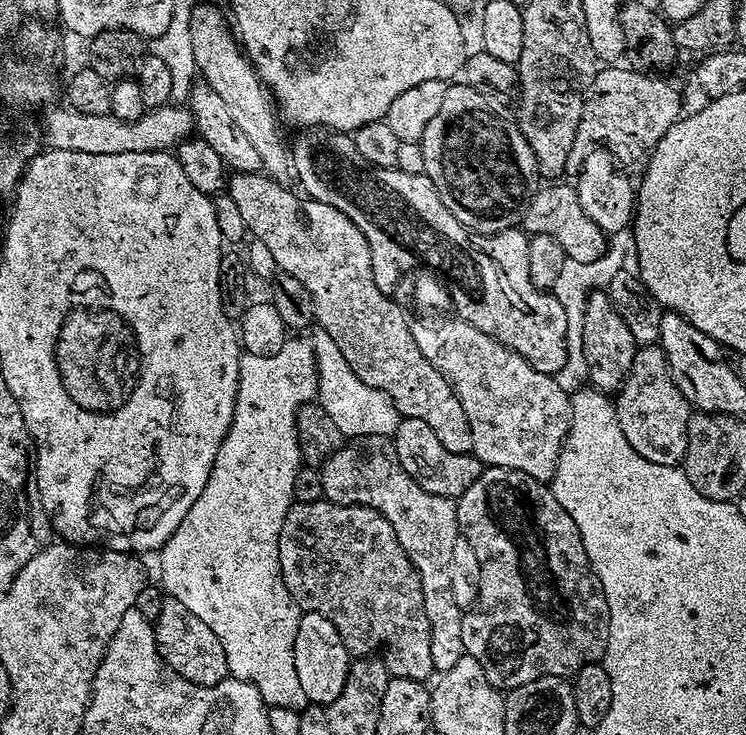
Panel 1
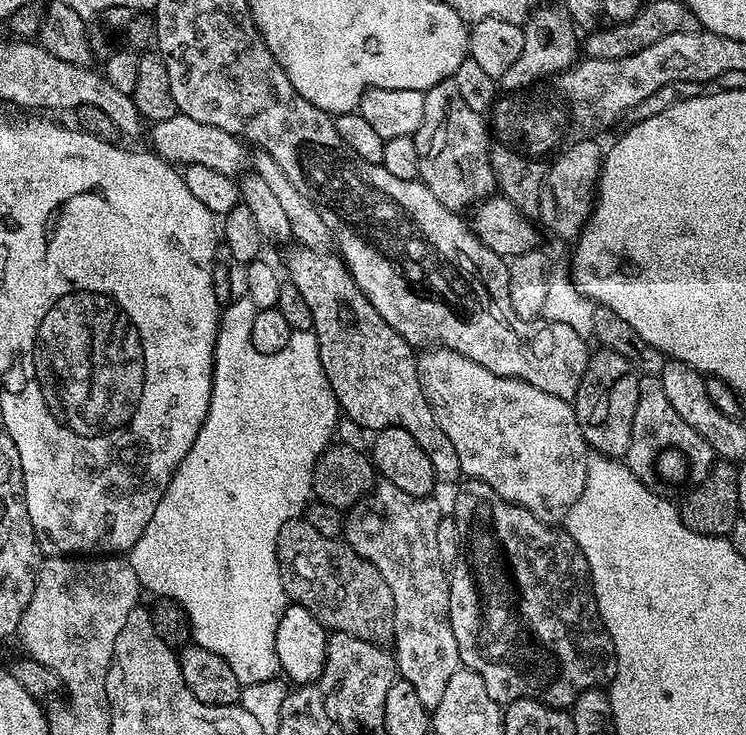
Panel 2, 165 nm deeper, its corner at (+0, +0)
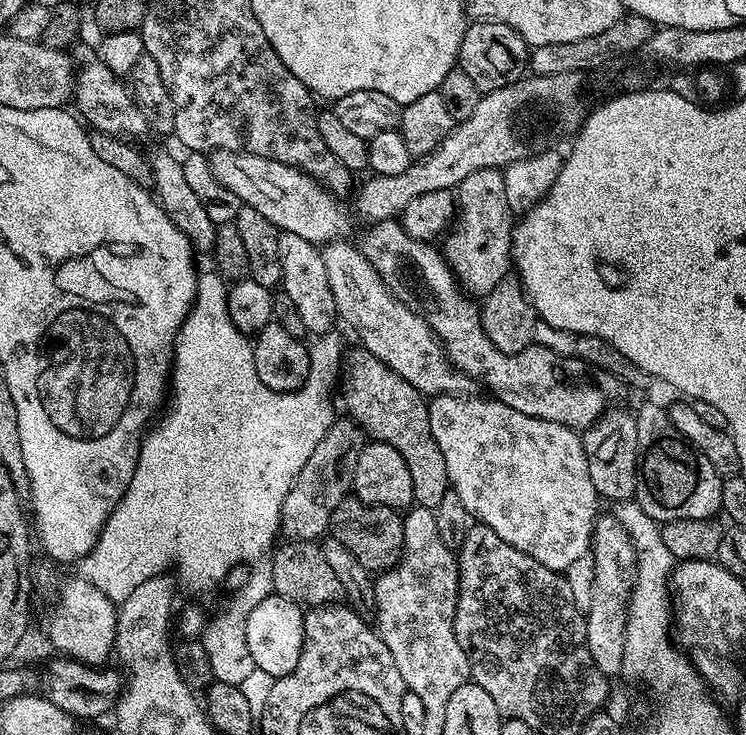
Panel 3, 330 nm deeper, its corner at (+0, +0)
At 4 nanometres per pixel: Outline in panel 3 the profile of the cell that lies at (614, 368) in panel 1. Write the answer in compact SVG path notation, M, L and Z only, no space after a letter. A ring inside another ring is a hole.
M612 412L600 417L591 428L583 433L586 462L590 466L590 482L594 482L597 497L615 502L628 502L638 492L638 426L636 417L629 412Z

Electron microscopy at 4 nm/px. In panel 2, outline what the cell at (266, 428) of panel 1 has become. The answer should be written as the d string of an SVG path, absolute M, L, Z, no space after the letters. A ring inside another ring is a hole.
M248 298L229 304L221 311L220 329L216 335L216 349L212 363L212 393L204 425L202 430L198 430L198 438L194 438L194 446L190 446L186 458L182 458L178 470L172 475L168 489L164 491L164 497L158 502L150 522L146 522L146 530L134 542L134 546L126 556L134 574L138 574L141 589L145 593L153 592L153 597L178 602L178 606L182 606L182 610L186 610L190 618L192 640L201 644L206 650L226 658L226 666L234 670L234 678L238 678L241 686L275 680L281 675L274 638L278 630L278 622L282 618L289 599L282 586L280 567L276 557L278 530L282 530L287 520L297 519L313 499L312 475L316 469L316 463L321 454L328 449L329 444L333 443L338 421L342 416L340 403L337 402L334 390L326 378L326 370L322 370L320 343L315 332L293 331L288 347L283 348L278 354L262 354L254 350L254 342L250 342L250 329L254 327L256 314L257 309Z

